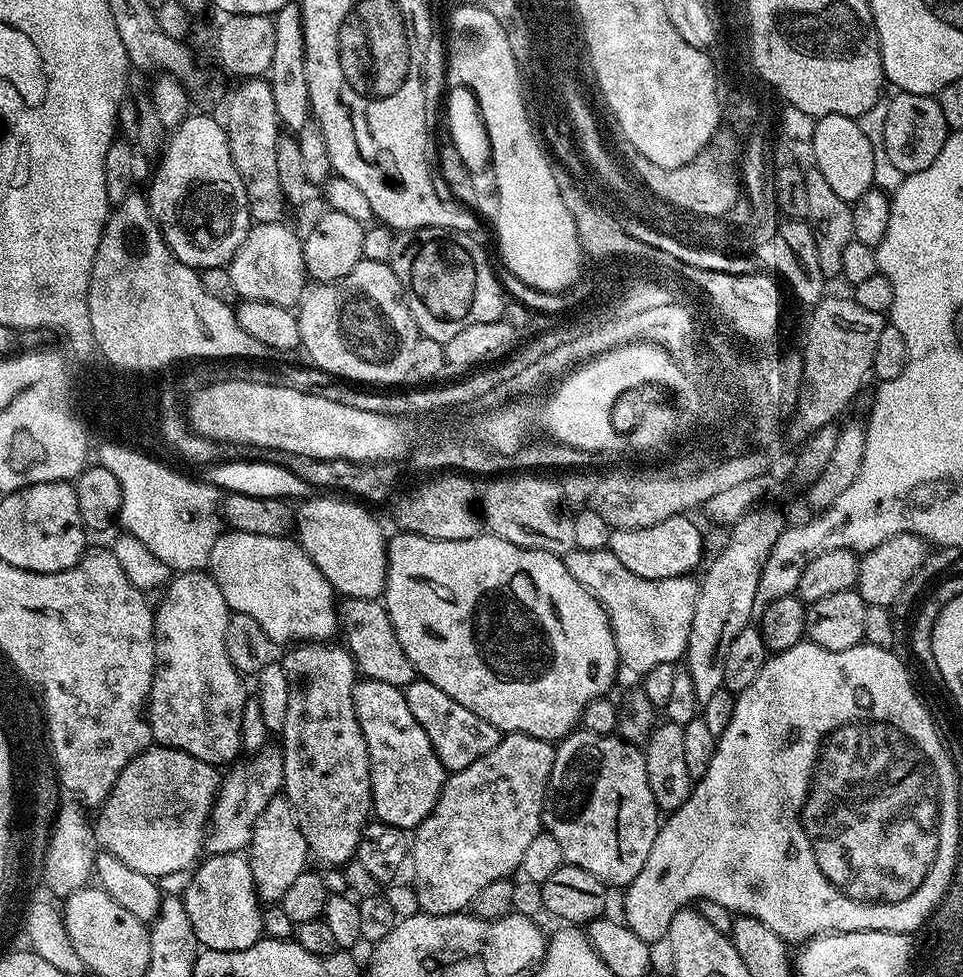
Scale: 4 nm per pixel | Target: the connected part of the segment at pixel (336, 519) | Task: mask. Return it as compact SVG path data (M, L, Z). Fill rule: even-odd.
M320 494L317 496L320 496L317 500L310 500L311 498L305 499L300 505L305 504L300 509L297 507L294 512L294 532L298 537L299 544L304 547L304 553L312 559L314 566L318 566L318 570L322 570L326 582L330 582L330 586L335 588L341 597L351 598L353 600L374 600L383 597L384 583L386 582L386 574L388 573L388 546L386 543L386 535L384 536L383 530L380 529L379 522L364 509L367 507L363 503L357 502L355 499L337 498L332 494Z

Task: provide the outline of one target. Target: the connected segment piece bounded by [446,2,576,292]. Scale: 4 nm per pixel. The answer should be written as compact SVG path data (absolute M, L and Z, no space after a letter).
M468 2L461 8L454 9L452 12L452 33L449 34L448 40L446 36L446 64L451 68L456 68L458 82L472 84L476 106L481 112L482 122L485 123L486 132L489 135L490 150L492 151L490 175L492 174L493 178L496 179L496 240L500 243L500 256L504 259L502 261L503 267L510 269L514 274L518 274L518 278L522 278L522 282L526 282L538 290L560 292L560 284L568 284L568 280L572 280L572 276L576 276L576 232L572 232L573 218L570 210L566 208L566 203L562 200L562 194L559 193L558 182L555 181L557 169L552 168L551 162L548 161L550 156L541 137L534 133L532 128L528 128L528 120L524 120L524 104L520 104L520 88L516 88L516 64L512 64L512 52L508 52L508 40L504 40L504 31L500 32L500 26L498 20L494 18L494 14L482 10L474 2Z

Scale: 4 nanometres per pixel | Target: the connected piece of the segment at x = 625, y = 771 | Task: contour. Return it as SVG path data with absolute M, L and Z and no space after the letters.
M573 730L555 745L556 757L552 773L548 775L548 791L544 794L543 827L562 846L565 861L598 878L602 883L627 886L638 878L650 846L662 823L662 813L656 807L650 782L646 778L643 751L637 745L620 739L619 735L603 736L583 730Z

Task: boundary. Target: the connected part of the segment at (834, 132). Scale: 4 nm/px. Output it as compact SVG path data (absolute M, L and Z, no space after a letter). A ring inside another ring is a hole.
M830 114L817 119L810 151L814 159L814 166L826 178L826 182L834 189L838 198L855 202L862 198L862 194L874 187L874 151L868 138L859 129L859 122L851 116Z

